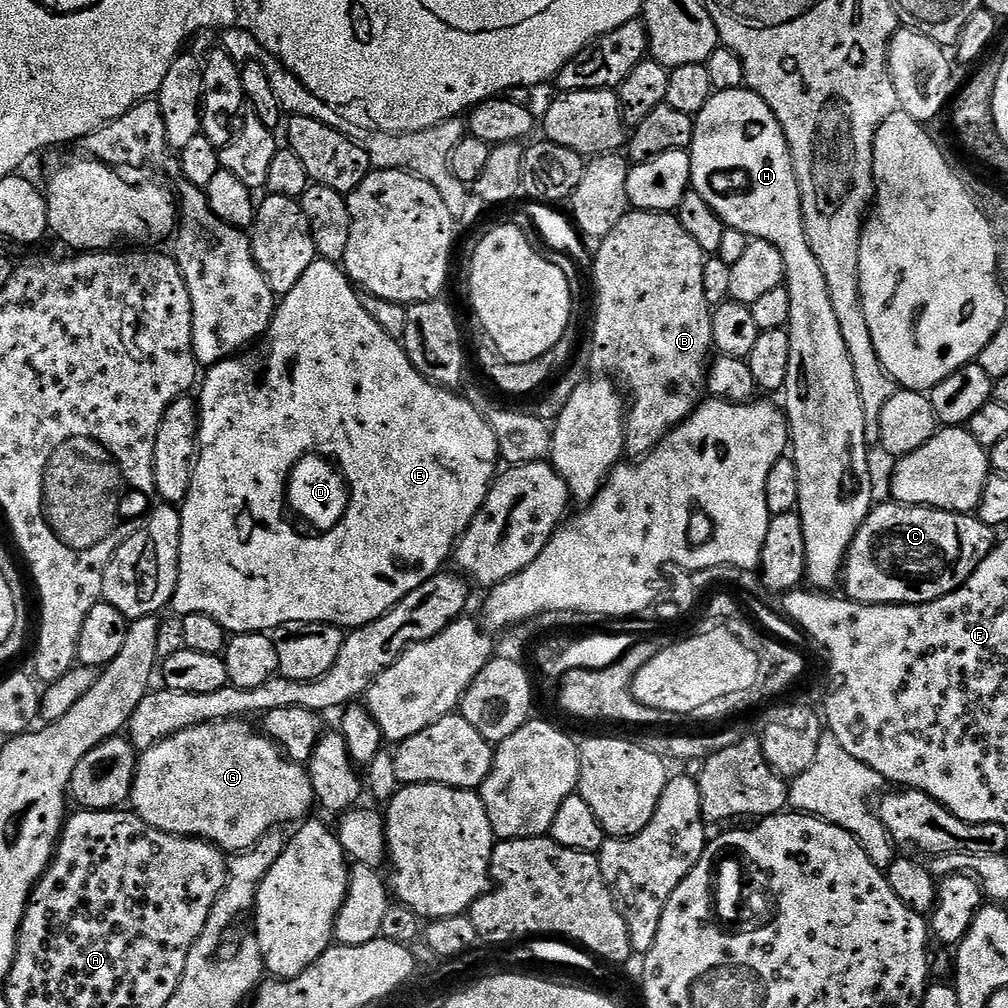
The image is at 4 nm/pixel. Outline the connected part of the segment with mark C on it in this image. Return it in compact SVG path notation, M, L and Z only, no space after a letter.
M877 503L873 507L872 512L862 522L854 542L848 547L848 556L844 560L844 571L842 573L843 595L847 599L858 601L859 604L929 604L930 601L942 598L946 594L961 588L970 578L970 574L974 574L976 567L991 554L992 549L998 543L997 529L986 526L986 522L982 522L979 515L963 512L943 512L940 508L922 508L915 504L887 503Z

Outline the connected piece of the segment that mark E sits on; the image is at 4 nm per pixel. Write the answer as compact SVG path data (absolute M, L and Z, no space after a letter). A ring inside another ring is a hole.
M315 260L298 278L294 290L290 290L279 301L276 312L272 316L272 324L266 333L268 345L264 353L255 360L249 354L240 354L235 358L218 361L203 373L199 385L200 396L200 438L196 469L192 475L192 485L188 497L180 508L182 518L182 542L180 543L180 569L178 582L172 595L171 611L183 618L190 614L206 614L214 618L224 627L225 633L239 634L242 632L271 633L280 624L290 622L310 622L311 624L334 624L341 630L361 628L386 614L410 590L418 590L422 582L434 578L449 563L460 535L474 522L478 510L486 502L488 492L498 475L496 464L501 463L498 442L494 438L494 430L488 424L488 417L479 412L474 405L455 391L441 388L433 384L415 368L404 352L401 341L394 339L366 310L360 301L361 293L357 291L347 272L339 263L330 260ZM321 448L334 453L345 463L349 472L346 482L353 495L351 511L347 520L340 524L331 535L324 540L299 540L282 516L283 477L291 464L298 457L311 449Z

